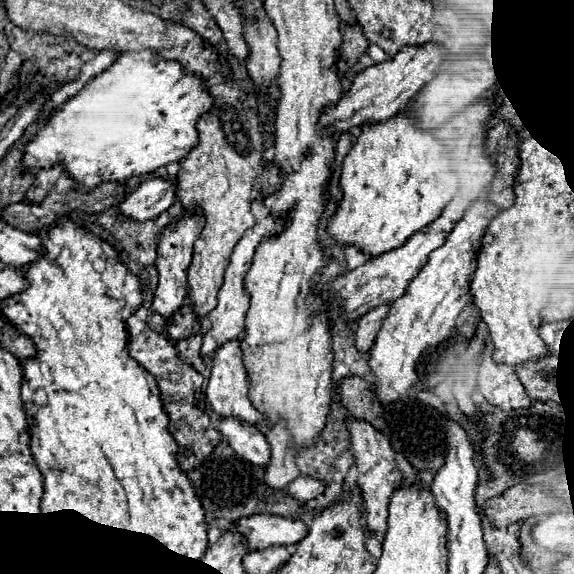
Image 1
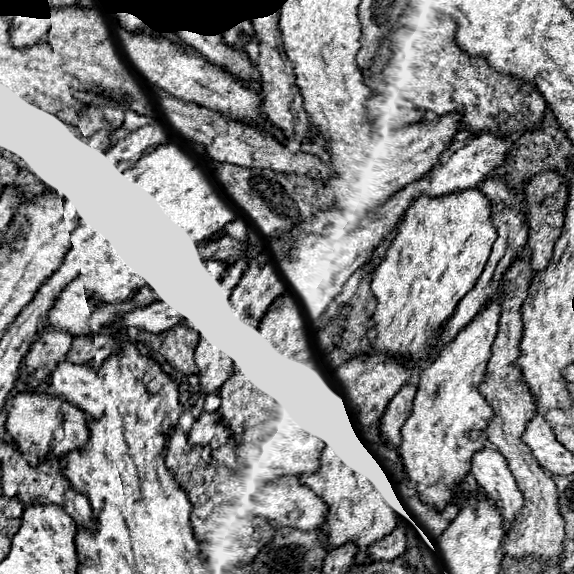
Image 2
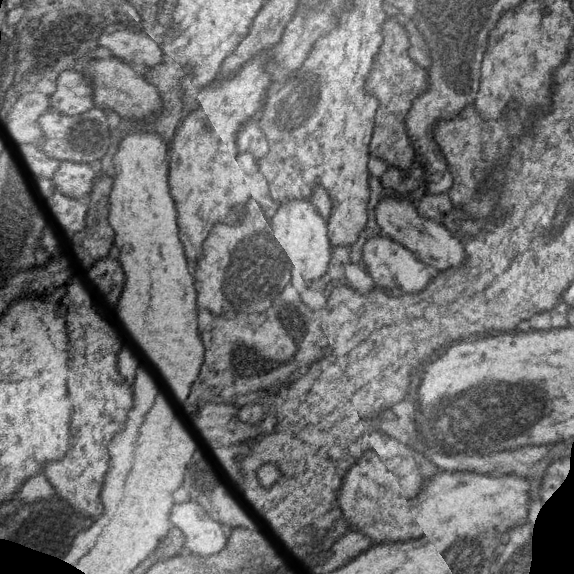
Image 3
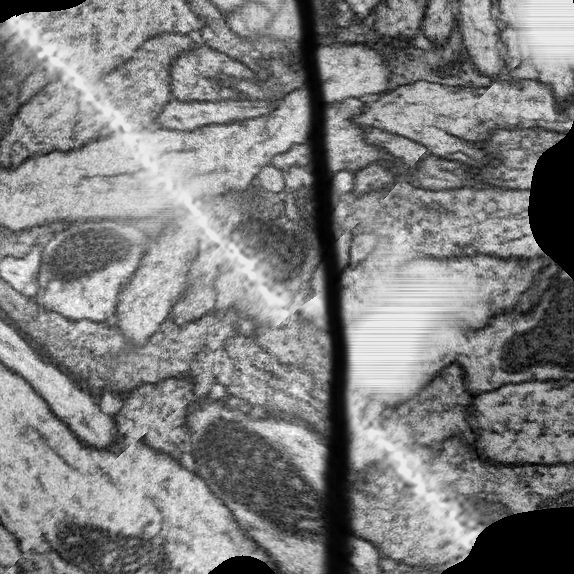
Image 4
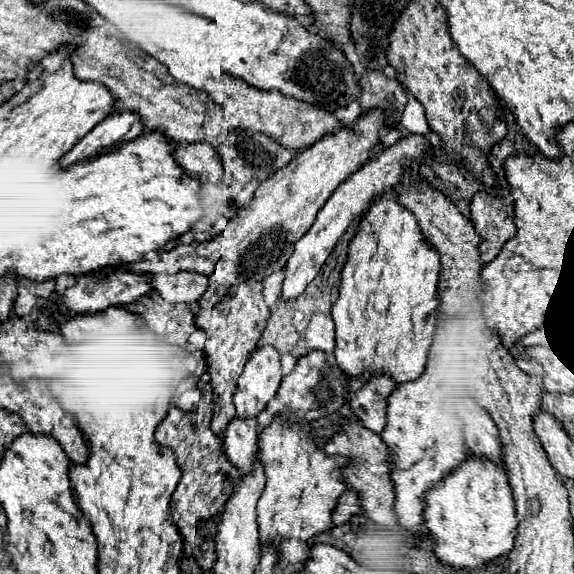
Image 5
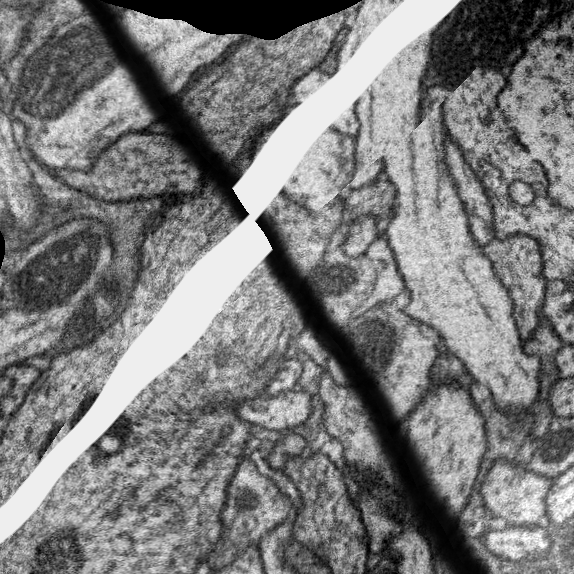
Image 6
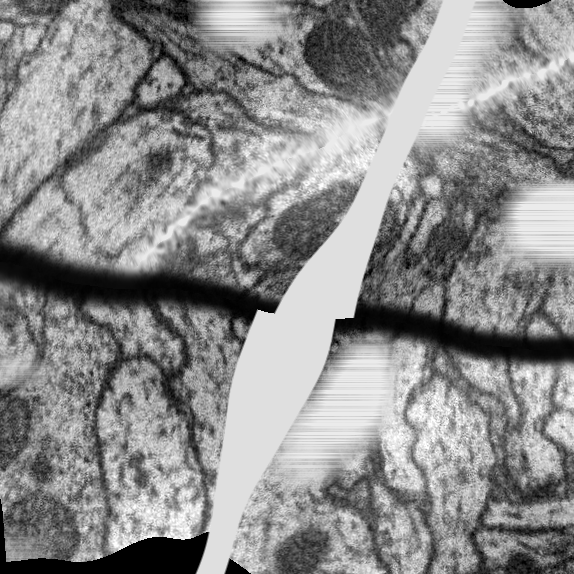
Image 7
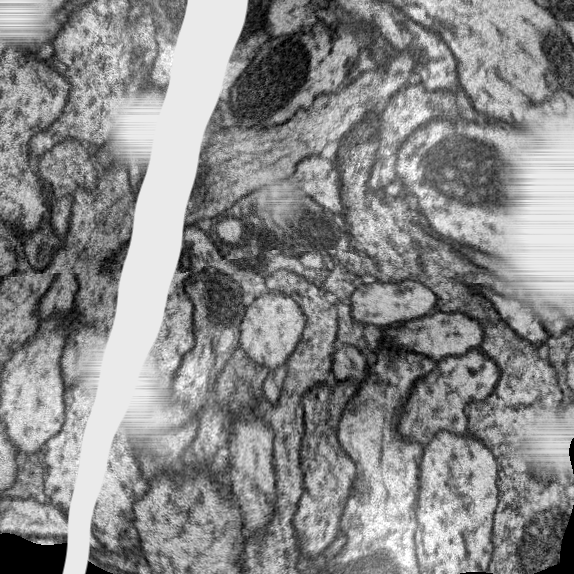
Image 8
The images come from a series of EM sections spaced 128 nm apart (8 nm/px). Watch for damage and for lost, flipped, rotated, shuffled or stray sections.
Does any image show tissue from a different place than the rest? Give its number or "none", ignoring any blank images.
none

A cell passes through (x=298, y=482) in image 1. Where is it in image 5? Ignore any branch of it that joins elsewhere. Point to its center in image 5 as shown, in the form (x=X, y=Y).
(x=363, y=446)

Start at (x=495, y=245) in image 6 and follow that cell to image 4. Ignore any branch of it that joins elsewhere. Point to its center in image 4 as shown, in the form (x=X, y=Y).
(x=193, y=75)

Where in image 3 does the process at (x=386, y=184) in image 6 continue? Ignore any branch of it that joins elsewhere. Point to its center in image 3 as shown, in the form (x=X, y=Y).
(x=214, y=424)

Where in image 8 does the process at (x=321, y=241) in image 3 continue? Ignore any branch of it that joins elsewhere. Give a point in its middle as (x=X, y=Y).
(x=271, y=326)

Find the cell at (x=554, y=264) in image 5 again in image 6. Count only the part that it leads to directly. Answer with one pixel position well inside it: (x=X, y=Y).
(x=573, y=102)

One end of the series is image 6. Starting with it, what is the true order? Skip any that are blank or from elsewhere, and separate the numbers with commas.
6, 3, 4, 8, 7, 5, 2, 1

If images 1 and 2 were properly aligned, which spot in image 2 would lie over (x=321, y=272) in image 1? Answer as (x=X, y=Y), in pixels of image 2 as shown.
(x=367, y=336)

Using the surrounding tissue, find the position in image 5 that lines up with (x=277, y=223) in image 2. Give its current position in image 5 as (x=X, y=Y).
(x=263, y=186)

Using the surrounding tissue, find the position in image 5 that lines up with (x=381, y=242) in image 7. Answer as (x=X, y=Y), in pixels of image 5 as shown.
(x=273, y=255)

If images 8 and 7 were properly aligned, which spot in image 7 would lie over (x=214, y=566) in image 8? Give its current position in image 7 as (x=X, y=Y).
(x=435, y=495)

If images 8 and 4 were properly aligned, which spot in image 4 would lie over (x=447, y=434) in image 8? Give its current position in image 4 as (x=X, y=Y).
(x=449, y=428)

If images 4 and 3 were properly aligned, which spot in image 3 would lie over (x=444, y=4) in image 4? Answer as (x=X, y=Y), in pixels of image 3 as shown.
(x=97, y=28)

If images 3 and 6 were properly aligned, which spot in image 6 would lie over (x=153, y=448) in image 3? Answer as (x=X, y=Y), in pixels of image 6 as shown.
(x=428, y=133)

